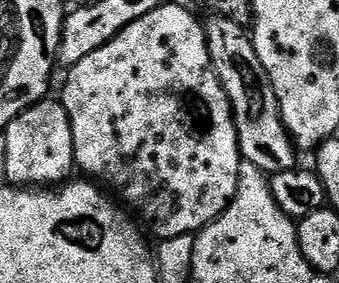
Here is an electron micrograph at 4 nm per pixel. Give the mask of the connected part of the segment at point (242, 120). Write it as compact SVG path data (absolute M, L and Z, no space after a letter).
M212 17L209 20L204 28L204 36L208 39L212 69L232 106L232 120L236 122L241 156L265 173L293 170L297 166L298 151L288 130L284 128L280 106L271 85L264 78L251 34L229 19Z

